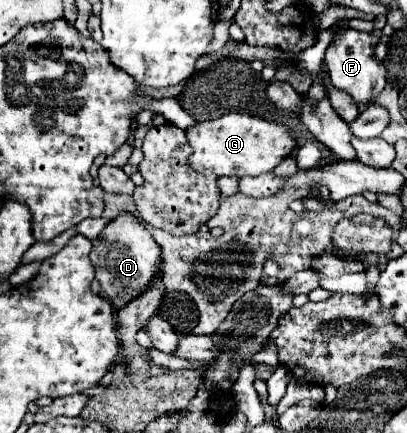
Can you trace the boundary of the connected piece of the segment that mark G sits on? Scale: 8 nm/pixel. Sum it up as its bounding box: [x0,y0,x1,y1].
[186,112,296,176]

